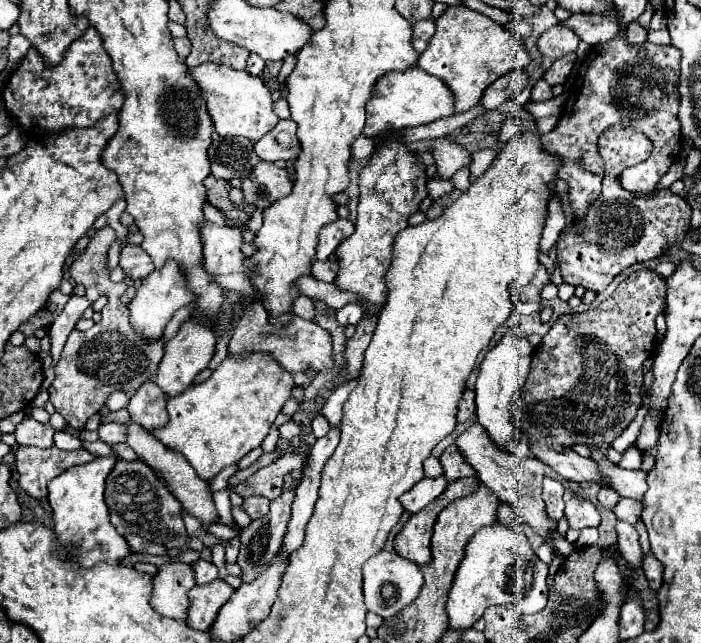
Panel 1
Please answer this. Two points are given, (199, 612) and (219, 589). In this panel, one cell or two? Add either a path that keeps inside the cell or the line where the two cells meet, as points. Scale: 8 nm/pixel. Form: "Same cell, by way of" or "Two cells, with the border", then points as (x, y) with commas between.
Same cell, by way of (202, 598)

